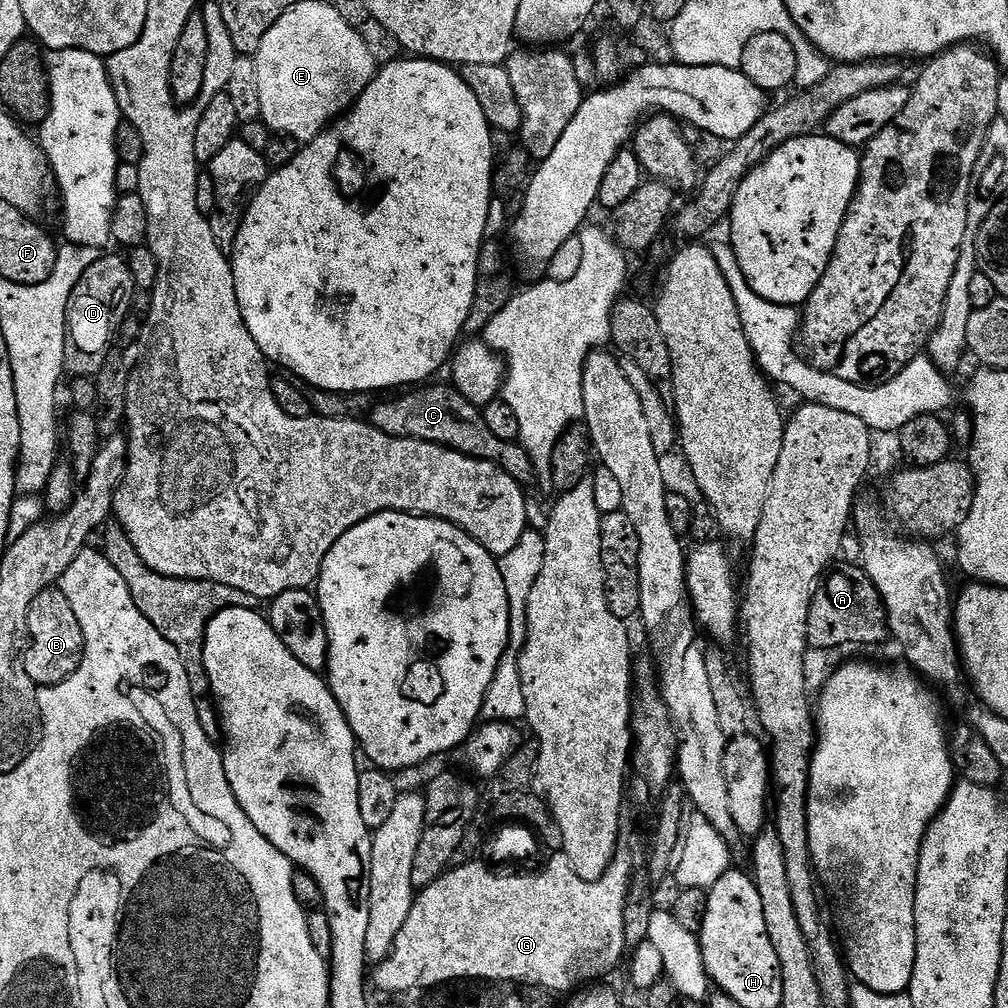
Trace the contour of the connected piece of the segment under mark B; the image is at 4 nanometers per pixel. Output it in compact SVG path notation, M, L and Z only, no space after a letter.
M58 586L42 590L42 594L38 594L34 598L28 611L28 641L22 653L26 674L30 674L30 678L38 686L57 684L76 672L76 667L80 664L83 653L82 626L78 626L78 617L74 614L74 606L70 606L70 598L66 598L66 594Z

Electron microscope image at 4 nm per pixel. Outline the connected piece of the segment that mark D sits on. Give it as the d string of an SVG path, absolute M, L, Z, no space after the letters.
M108 254L101 255L98 262L94 262L94 266L90 266L90 270L86 270L86 274L82 274L82 278L78 278L78 286L74 286L74 290L70 294L70 302L68 303L68 333L66 334L66 354L64 355L64 371L69 377L75 378L77 376L87 376L89 378L96 377L99 371L102 370L102 364L106 361L108 352L113 351L114 344L112 339L118 336L118 333L124 327L124 321L129 319L130 313L128 312L132 308L132 299L138 296L138 289L134 278L130 274L130 266L127 259L123 255L121 256L108 256Z

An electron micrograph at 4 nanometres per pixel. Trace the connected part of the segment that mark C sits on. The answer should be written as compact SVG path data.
M436 384L433 388L424 387L428 386L420 386L415 390L393 395L396 396L393 400L382 401L370 417L372 427L394 438L440 444L443 448L497 464L521 486L528 486L528 483L536 480L534 462L530 462L530 454L526 454L523 446L515 440L497 438L486 426L483 411L467 401L457 388L448 384Z

